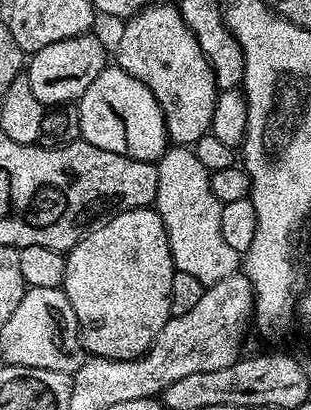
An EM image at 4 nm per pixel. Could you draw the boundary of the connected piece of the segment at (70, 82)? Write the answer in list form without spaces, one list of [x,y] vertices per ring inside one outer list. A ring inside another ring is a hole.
[[[95,33],[69,37],[65,41],[57,41],[57,45],[45,45],[45,49],[34,52],[25,67],[25,74],[37,101],[41,101],[44,108],[71,105],[79,100],[97,81],[97,73],[108,66],[109,51],[103,48],[101,40]]]

